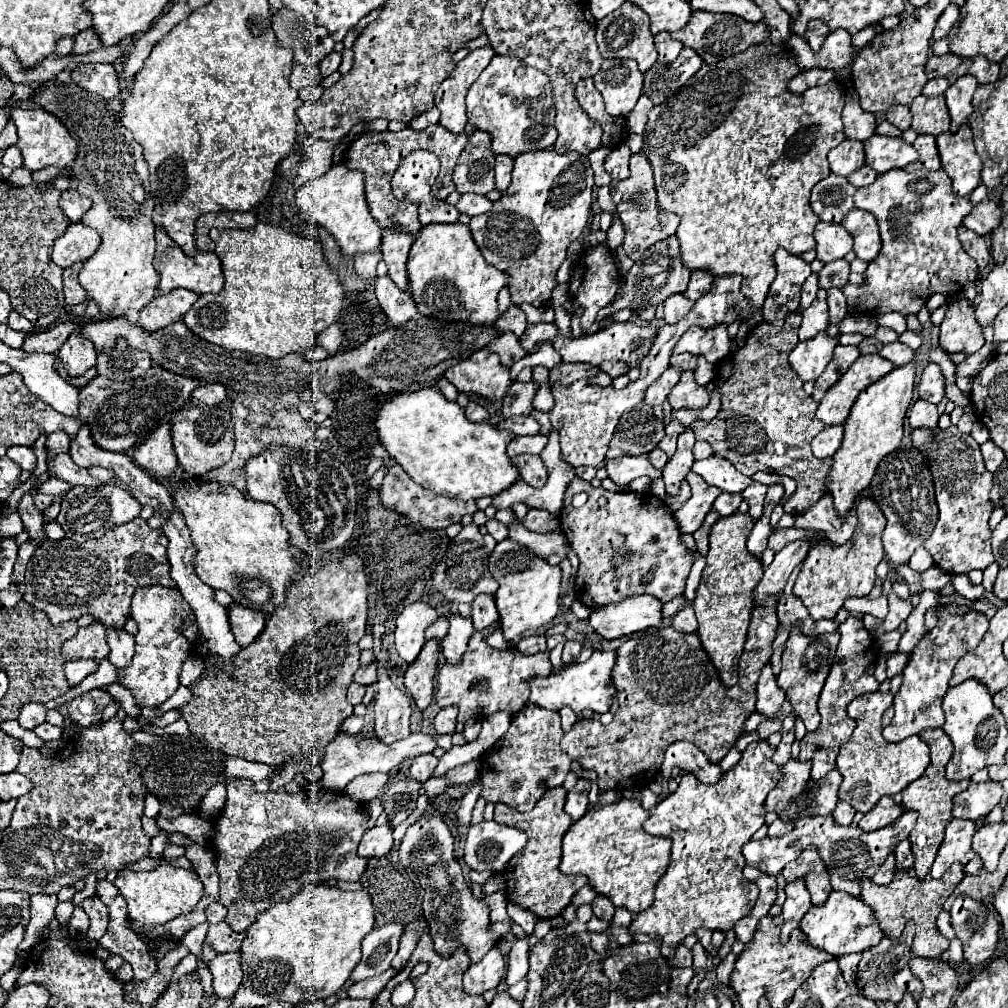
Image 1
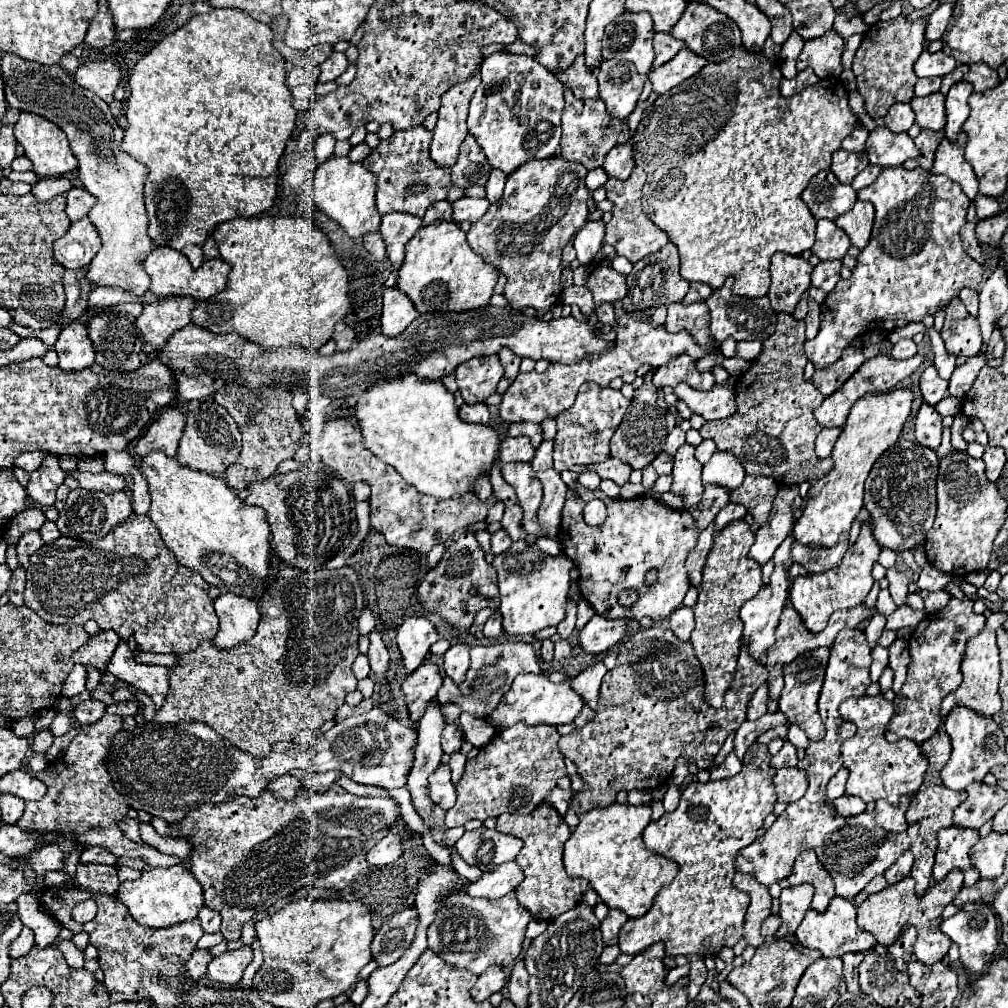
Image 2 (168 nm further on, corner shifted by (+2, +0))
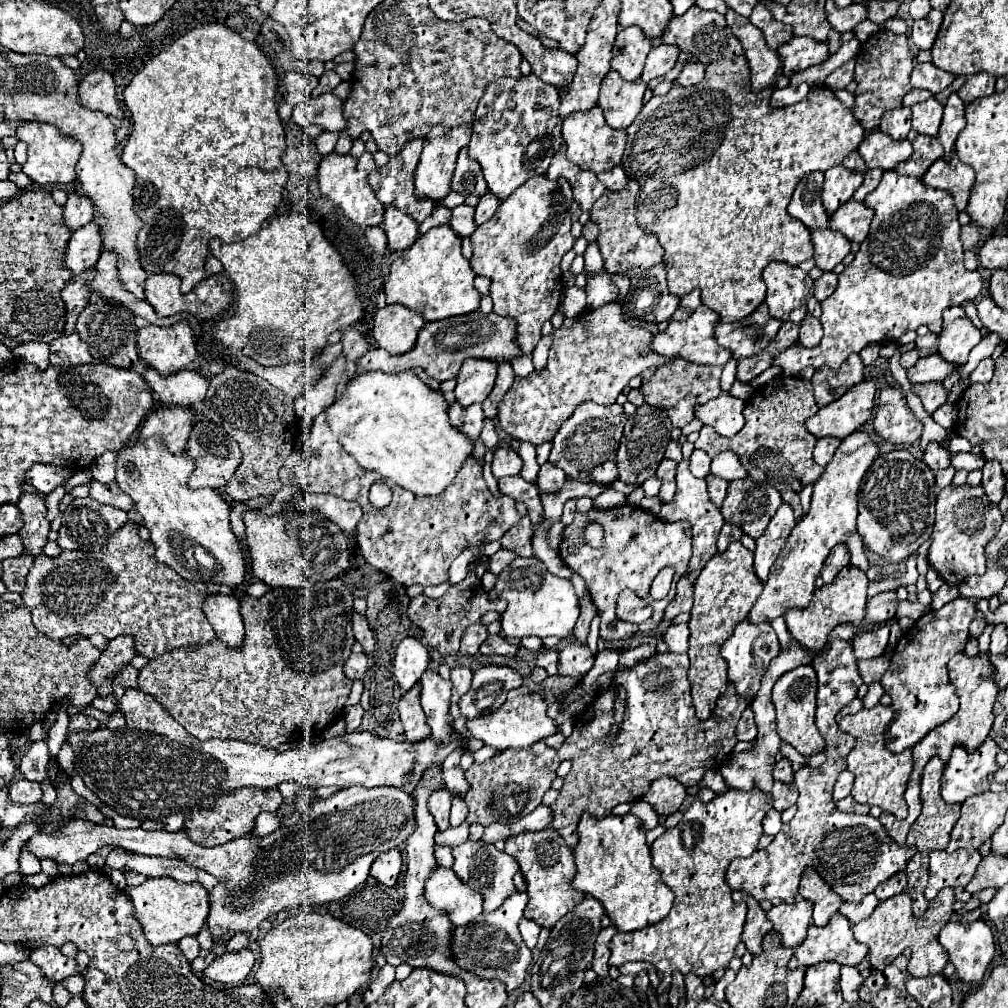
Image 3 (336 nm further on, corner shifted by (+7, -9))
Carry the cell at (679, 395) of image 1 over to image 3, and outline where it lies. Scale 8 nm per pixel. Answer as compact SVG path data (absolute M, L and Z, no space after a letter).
M723 391L719 397L695 407L695 417L703 425L711 425L713 429L717 429L719 435L733 437L745 425L745 419L741 413L743 405L745 401Z

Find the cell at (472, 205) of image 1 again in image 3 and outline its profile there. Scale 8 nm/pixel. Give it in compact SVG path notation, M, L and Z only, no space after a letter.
M465 203L453 209L453 215L451 215L449 225L451 225L451 229L453 229L459 237L469 237L469 235L477 229L475 219L473 219L473 211L475 211L475 207L465 205Z

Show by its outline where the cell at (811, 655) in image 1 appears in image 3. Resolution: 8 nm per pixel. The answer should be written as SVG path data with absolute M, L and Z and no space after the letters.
M801 665L785 673L773 687L773 703L777 709L777 729L783 741L793 745L801 755L815 755L823 751L825 743L815 727L815 695L817 695L817 675L811 665Z

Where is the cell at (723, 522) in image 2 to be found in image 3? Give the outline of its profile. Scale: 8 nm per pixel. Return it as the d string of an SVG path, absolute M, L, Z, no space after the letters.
M725 523L723 529L721 529L721 533L719 533L719 539L717 539L719 551L725 551L727 545L729 545L731 541L741 539L741 535L743 535L743 529L741 529L741 527L735 527L735 523Z

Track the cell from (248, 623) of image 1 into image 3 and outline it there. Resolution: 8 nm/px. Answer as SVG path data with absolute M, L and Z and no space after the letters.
M209 595L203 603L203 613L215 629L215 637L231 649L239 649L245 639L239 599L235 595Z

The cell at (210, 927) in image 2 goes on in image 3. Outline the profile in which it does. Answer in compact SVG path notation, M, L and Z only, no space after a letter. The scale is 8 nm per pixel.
M195 935L183 937L183 939L179 941L179 947L181 947L183 955L185 955L189 961L193 961L193 959L197 957L197 953L199 953L199 943L197 943L197 937L195 937Z

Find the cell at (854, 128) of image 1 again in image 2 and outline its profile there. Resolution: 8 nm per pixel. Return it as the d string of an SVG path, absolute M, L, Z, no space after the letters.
M860 124L848 138L844 138L842 148L848 152L864 152L864 142L868 138L868 130L864 124Z

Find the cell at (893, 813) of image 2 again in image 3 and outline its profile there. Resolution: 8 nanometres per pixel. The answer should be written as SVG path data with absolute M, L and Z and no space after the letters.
M965 651L959 653L959 655L953 655L951 661L949 661L949 679L951 683L957 687L957 695L959 695L959 711L947 721L943 723L941 727L935 727L935 731L931 731L923 741L919 741L915 747L913 747L913 771L911 771L911 777L909 777L909 783L907 783L907 791L905 791L905 799L907 799L907 805L909 805L909 815L907 819L903 821L897 821L893 815L881 815L881 821L883 821L883 827L887 829L887 835L891 835L891 839L897 843L897 845L905 845L905 837L907 837L907 831L911 829L911 825L915 823L915 819L919 817L921 813L921 801L919 801L919 783L921 783L921 771L923 771L923 765L933 757L941 757L945 763L953 751L955 745L963 745L967 751L973 751L975 747L979 747L985 737L989 735L989 729L993 725L993 703L997 699L997 693L999 693L999 687L995 683L993 677L985 677L985 675L995 675L995 667L989 659L987 653L979 653L975 657L969 657Z

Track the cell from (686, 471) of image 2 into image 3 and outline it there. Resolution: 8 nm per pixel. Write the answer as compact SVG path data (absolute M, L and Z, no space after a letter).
M681 461L677 465L677 493L673 497L671 503L663 505L663 513L665 515L659 515L661 519L665 521L679 521L679 519L687 519L691 525L693 525L693 555L691 555L691 561L689 561L689 575L691 575L691 581L697 579L697 575L701 573L703 565L717 553L717 535L723 527L723 515L717 507L713 507L713 503L709 503L709 495L707 495L707 483L705 479L697 479L691 475L689 471L689 461Z

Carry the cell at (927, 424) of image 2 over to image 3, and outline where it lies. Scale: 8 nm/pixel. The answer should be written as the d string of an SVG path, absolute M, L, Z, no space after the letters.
M931 441L931 443L927 445L927 449L923 451L923 461L925 461L933 471L951 465L951 463L949 463L949 453L947 453L939 443L935 443L935 441Z

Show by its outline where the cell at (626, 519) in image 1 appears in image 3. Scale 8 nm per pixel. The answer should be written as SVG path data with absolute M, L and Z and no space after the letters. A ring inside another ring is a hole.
M591 509L587 515L575 511L575 521L565 527L565 539L559 545L559 555L567 563L571 571L581 575L587 583L589 595L597 607L601 617L601 639L615 641L629 637L633 633L651 633L663 623L663 611L675 599L675 581L687 571L687 563L691 557L691 523L667 523L659 519L655 513L647 509ZM587 521L597 521L605 529L605 545L601 549L593 549L583 543L583 527ZM663 567L673 567L675 577L671 583L671 591L665 599L655 601L649 595L649 587L653 579L659 575ZM623 589L633 589L639 599L647 601L653 607L653 615L639 625L625 623L615 615L615 601Z

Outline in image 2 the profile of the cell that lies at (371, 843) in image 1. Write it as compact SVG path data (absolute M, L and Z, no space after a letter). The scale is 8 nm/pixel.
M390 830L386 838L382 838L374 850L370 850L366 855L366 860L370 865L383 867L394 864L402 856L402 838L396 830Z

